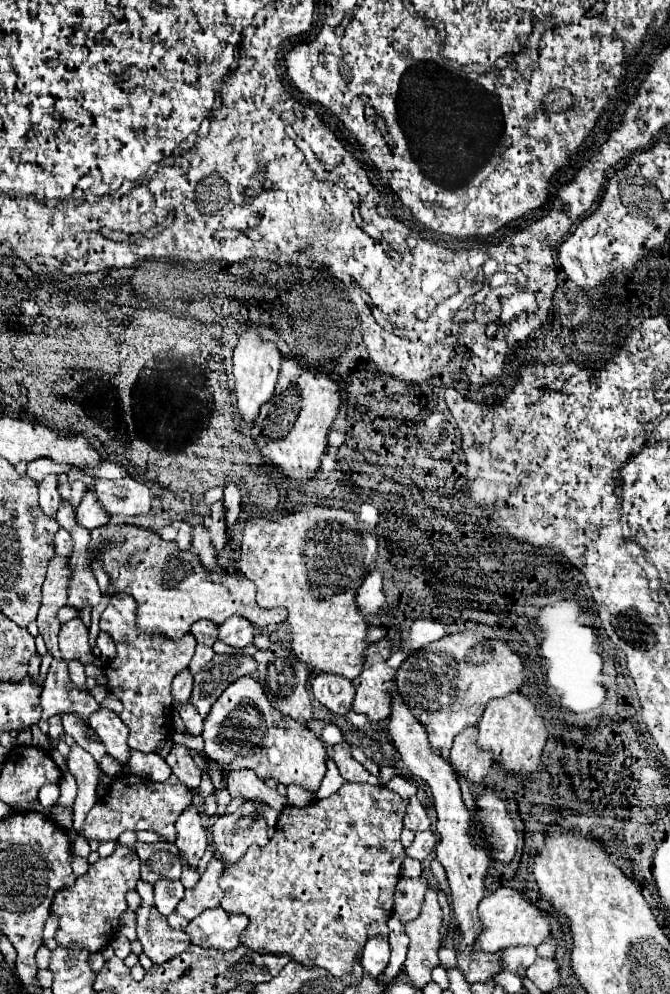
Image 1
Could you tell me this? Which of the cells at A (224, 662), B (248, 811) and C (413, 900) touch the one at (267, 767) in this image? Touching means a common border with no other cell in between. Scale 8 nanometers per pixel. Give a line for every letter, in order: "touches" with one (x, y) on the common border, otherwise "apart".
A: touches (224, 690)
B: apart
C: apart

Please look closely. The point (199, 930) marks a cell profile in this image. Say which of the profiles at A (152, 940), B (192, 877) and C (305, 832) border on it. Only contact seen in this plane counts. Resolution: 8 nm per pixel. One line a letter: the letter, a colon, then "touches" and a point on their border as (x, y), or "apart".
A: touches (188, 936)
B: apart
C: touches (242, 914)

